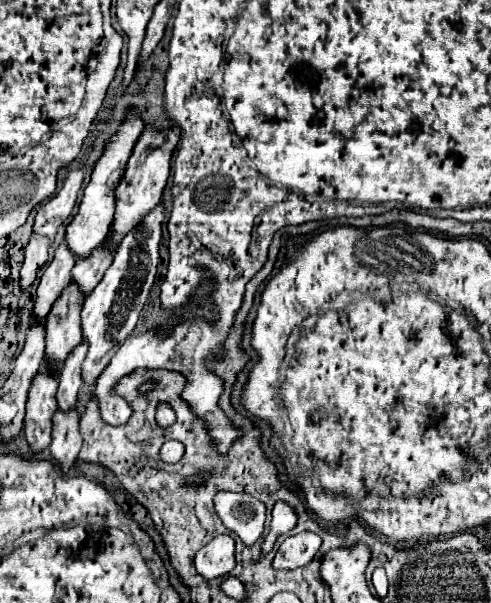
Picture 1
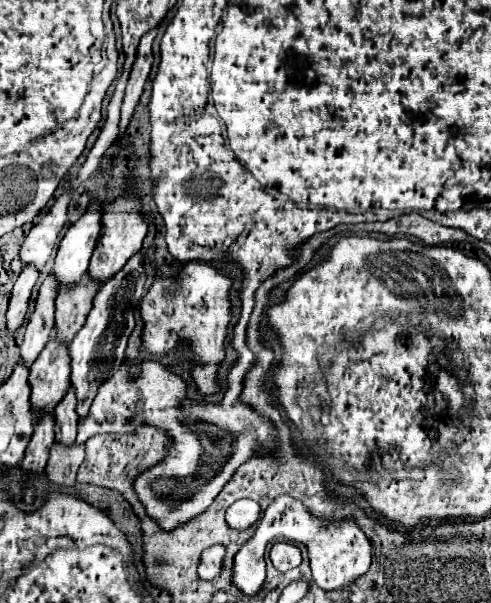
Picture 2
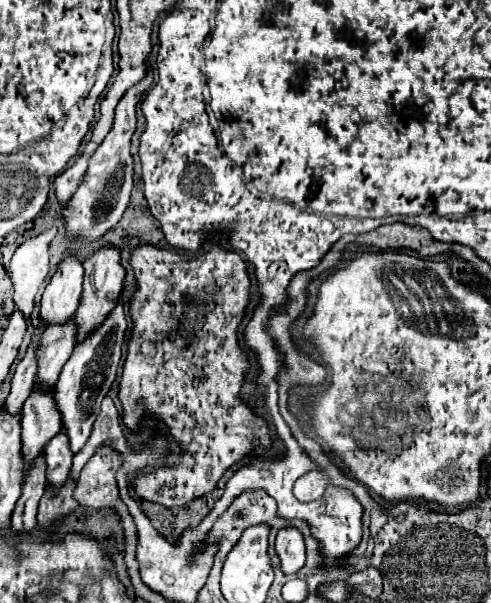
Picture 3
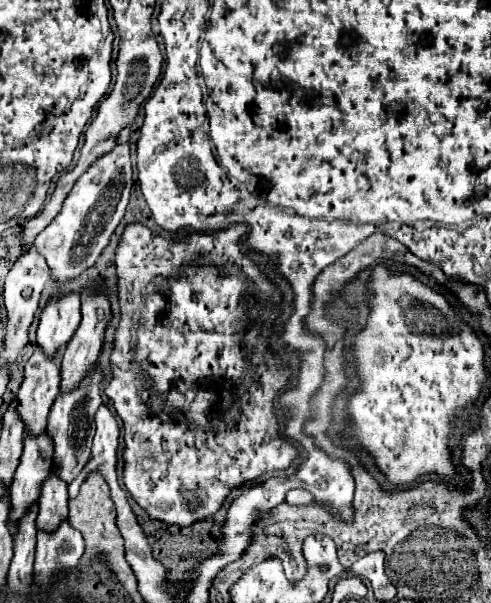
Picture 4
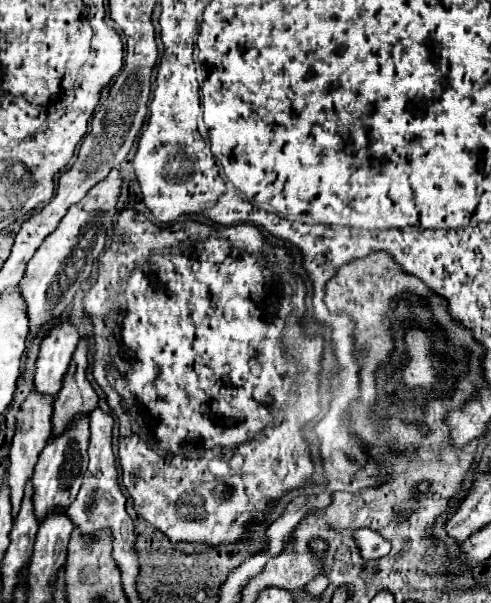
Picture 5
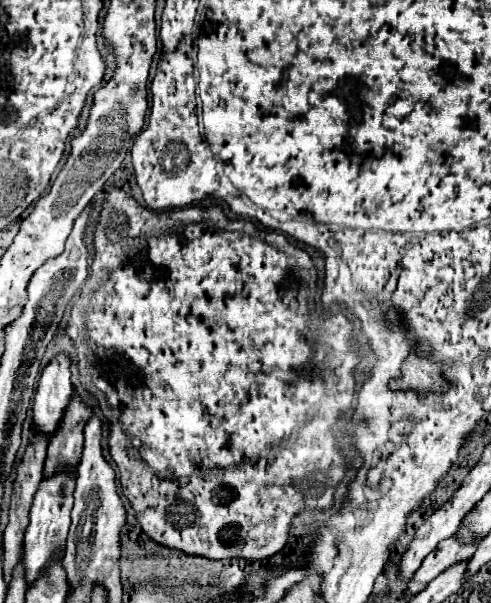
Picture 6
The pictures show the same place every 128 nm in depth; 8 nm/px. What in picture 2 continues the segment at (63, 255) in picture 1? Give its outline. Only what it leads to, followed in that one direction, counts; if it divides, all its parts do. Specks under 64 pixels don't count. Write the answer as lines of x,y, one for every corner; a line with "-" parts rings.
52,274
44,280
38,298
36,298
36,308
26,324
24,340
20,346
20,362
30,368
34,360
40,356
44,350
46,342
52,336
52,304
54,304
56,292
52,292

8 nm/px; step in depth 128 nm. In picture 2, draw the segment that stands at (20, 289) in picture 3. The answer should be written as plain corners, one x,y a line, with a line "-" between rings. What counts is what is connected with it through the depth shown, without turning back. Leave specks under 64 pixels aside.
72,190
62,194
62,198
58,198
54,202
50,212
30,230
28,238
20,246
20,254
18,254
22,266
34,266
38,272
44,268
46,260
50,258
50,254
54,250
60,230
68,222
66,208
70,202
70,194
72,194

